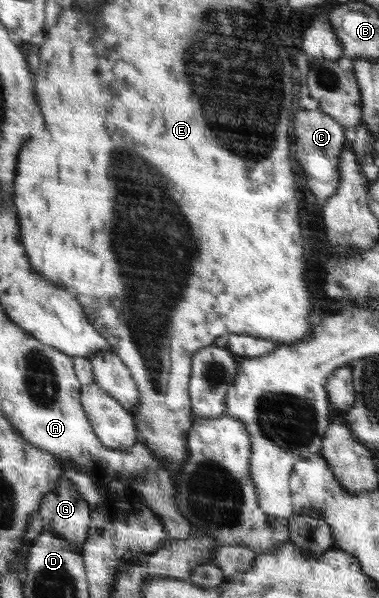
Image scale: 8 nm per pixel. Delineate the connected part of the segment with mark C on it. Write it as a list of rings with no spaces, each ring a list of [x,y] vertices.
[[[319,108],[315,110],[301,109],[295,114],[295,133],[293,134],[297,159],[307,176],[307,184],[320,202],[335,195],[341,179],[341,159],[345,131],[343,125],[335,121]]]

